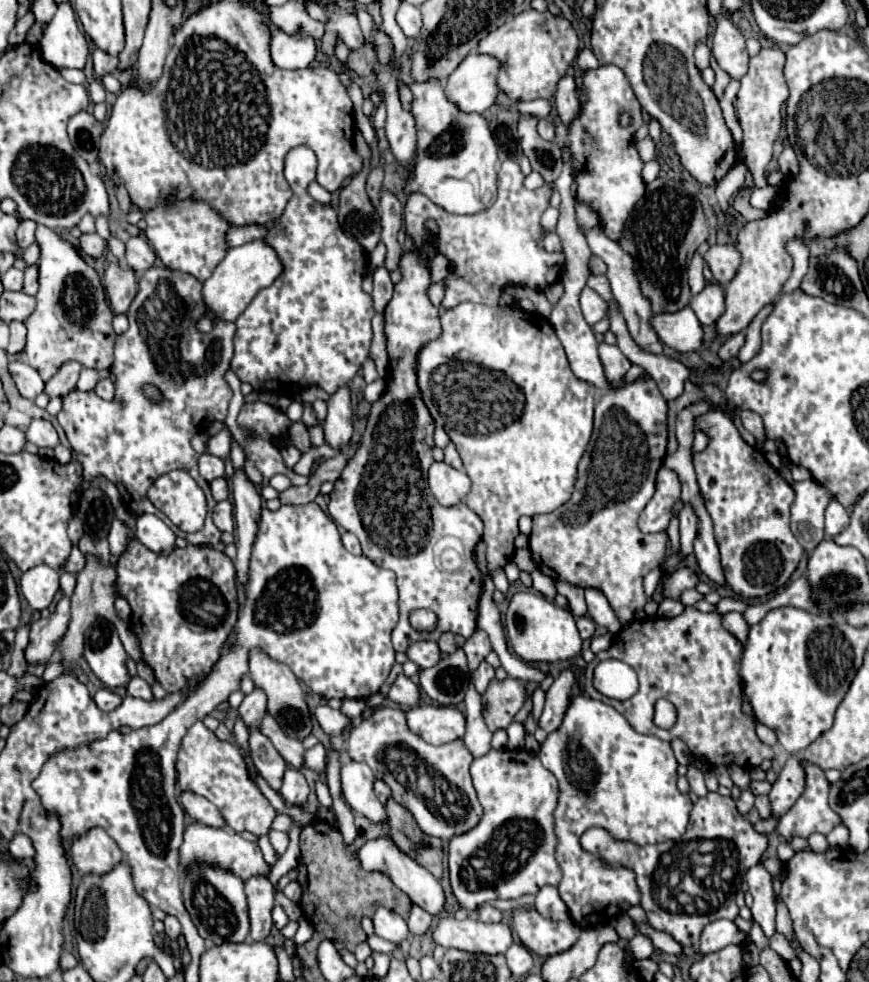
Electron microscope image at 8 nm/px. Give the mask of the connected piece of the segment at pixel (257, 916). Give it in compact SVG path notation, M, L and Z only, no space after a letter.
M251 876L245 882L245 892L249 900L249 920L251 920L251 938L261 942L269 936L273 928L271 910L275 906L273 884L267 876Z

